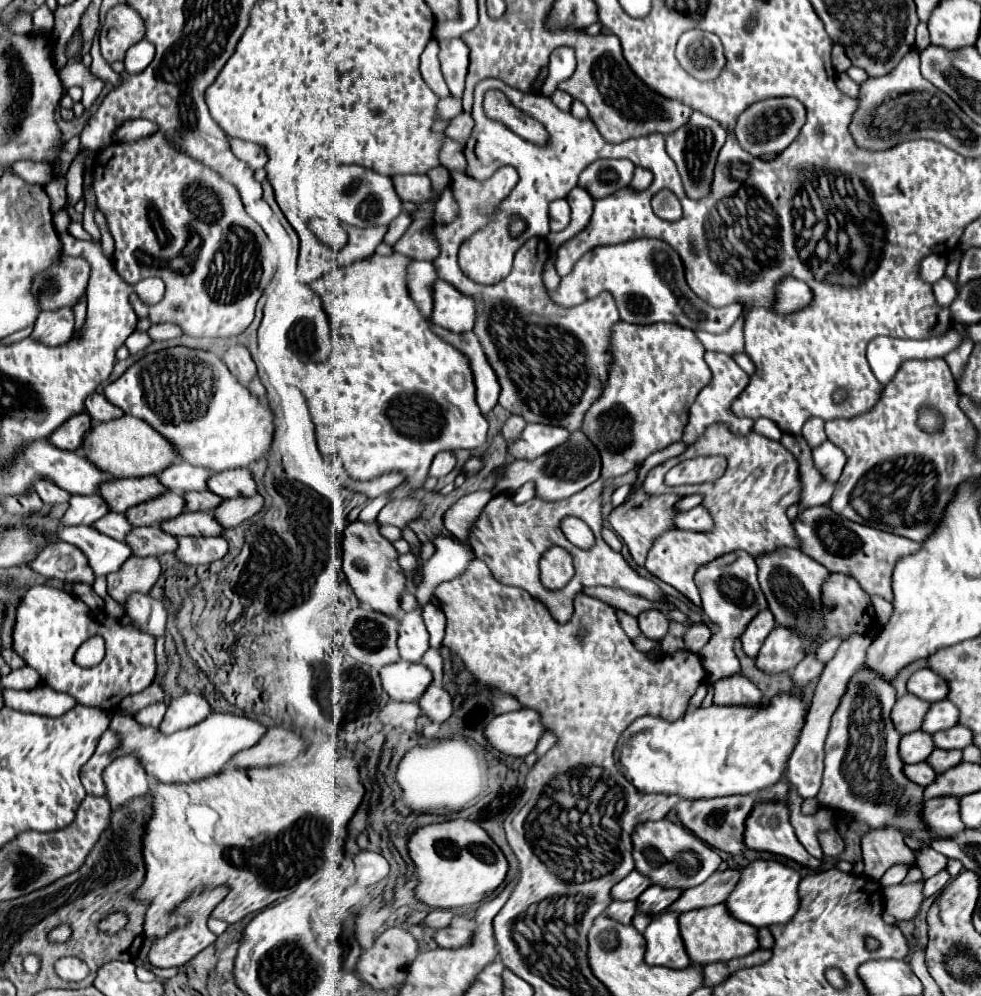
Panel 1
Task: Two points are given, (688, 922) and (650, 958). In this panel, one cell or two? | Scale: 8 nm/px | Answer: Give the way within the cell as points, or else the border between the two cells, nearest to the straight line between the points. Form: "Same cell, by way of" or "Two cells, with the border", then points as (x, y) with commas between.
Two cells, with the border (679, 914), (678, 924), (680, 934), (685, 946), (685, 951), (687, 952), (689, 959), (692, 961), (692, 964)

